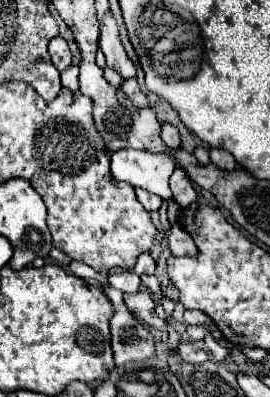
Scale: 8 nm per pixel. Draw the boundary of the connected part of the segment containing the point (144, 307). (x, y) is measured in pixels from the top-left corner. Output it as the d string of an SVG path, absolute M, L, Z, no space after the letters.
M140 290L138 294L124 294L124 302L146 326L156 328L162 334L168 334L166 320L162 320L154 314L154 300L148 290Z

